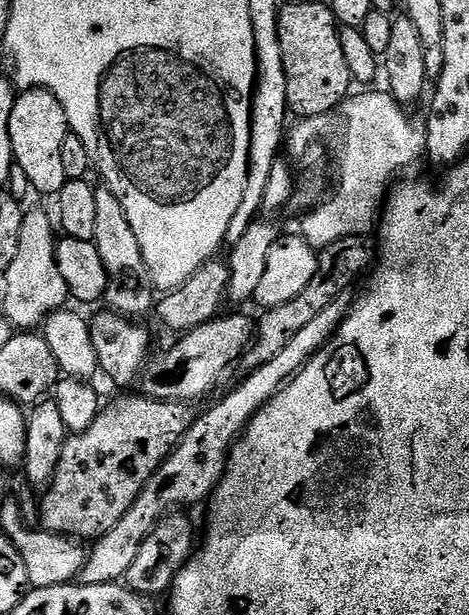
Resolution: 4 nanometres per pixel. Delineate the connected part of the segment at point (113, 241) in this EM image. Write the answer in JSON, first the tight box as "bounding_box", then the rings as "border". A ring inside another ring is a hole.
{"bounding_box":[94,186,156,318],"border":[[[105,186],[95,187],[96,194],[96,234],[94,245],[100,254],[100,262],[104,262],[106,271],[106,294],[104,304],[111,312],[127,318],[142,318],[146,311],[156,304],[156,289],[152,282],[152,274],[148,270],[148,262],[144,262],[144,254],[140,250],[140,242],[136,242],[136,234],[132,234],[132,225],[128,222],[128,214],[124,214],[124,206],[120,206],[112,190]]]}

